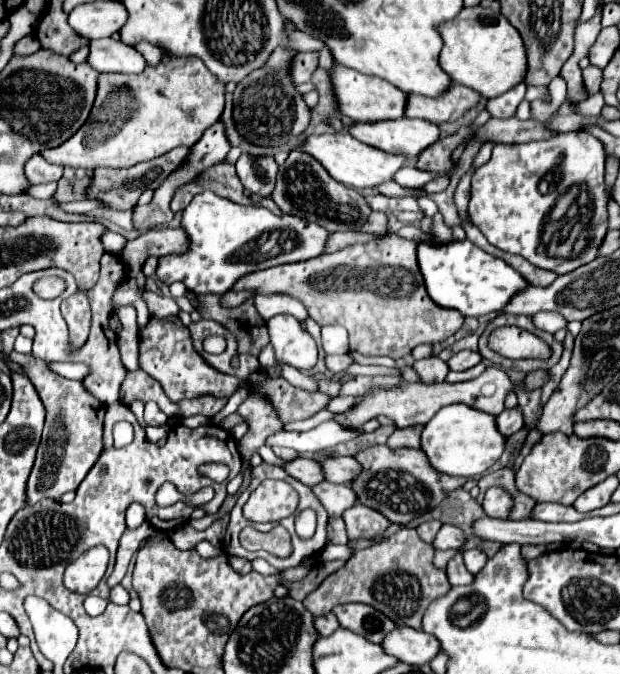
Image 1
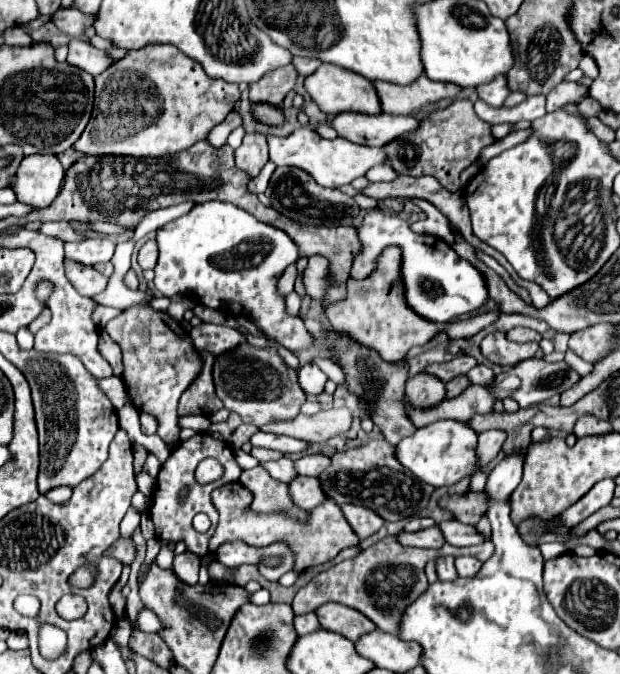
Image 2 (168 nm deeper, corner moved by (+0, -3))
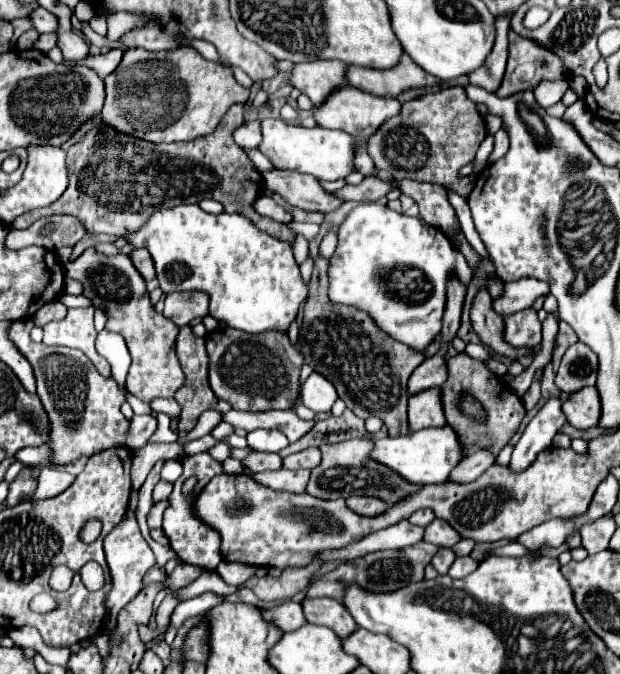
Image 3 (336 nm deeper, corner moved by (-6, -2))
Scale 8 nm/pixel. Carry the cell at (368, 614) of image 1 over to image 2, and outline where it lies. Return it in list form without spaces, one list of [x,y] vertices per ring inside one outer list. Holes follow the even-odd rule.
[[[337,602],[321,604],[315,614],[319,618],[321,628],[337,632],[351,642],[355,642],[361,634],[375,630],[375,624],[371,620],[367,620],[367,616],[363,616],[361,612],[357,612],[349,606],[337,604]]]

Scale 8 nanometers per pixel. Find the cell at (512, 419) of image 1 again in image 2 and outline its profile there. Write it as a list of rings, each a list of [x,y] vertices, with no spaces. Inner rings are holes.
[[[489,430],[489,432],[481,432],[479,434],[479,442],[477,442],[477,468],[485,468],[499,452],[501,446],[505,442],[505,432],[501,430]]]

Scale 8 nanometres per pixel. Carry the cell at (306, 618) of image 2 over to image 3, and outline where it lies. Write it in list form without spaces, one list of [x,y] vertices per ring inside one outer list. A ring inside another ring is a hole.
[[[287,601],[279,607],[263,609],[263,617],[265,617],[265,621],[281,627],[283,631],[297,631],[299,627],[305,625],[305,615],[301,609],[303,609],[301,603]]]

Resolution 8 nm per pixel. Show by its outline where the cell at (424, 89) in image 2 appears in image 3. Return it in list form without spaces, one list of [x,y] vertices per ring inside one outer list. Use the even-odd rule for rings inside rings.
[[[407,55],[401,57],[399,65],[393,69],[365,69],[365,67],[349,67],[347,81],[361,91],[367,91],[377,97],[397,97],[409,89],[439,85],[441,81],[427,71],[423,71],[417,63],[413,63]]]

